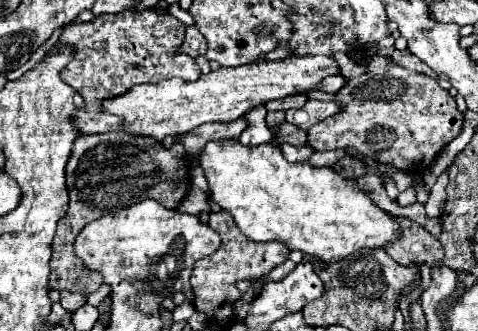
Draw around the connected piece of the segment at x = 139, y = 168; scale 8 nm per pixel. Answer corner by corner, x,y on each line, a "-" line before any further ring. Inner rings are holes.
108,132
108,134
82,134
74,140
70,160
66,164
66,186
70,190
68,214
58,222
58,230
52,244
52,272
50,288
68,292
96,292
102,284
100,274
94,274
76,258
72,242
80,230
104,216
106,212
116,212
128,208
140,200
154,198
166,208
178,208
186,194
180,194
180,182
190,186
190,162
186,158
176,158
178,162
168,162
168,152
156,138
144,138
140,134
128,132

